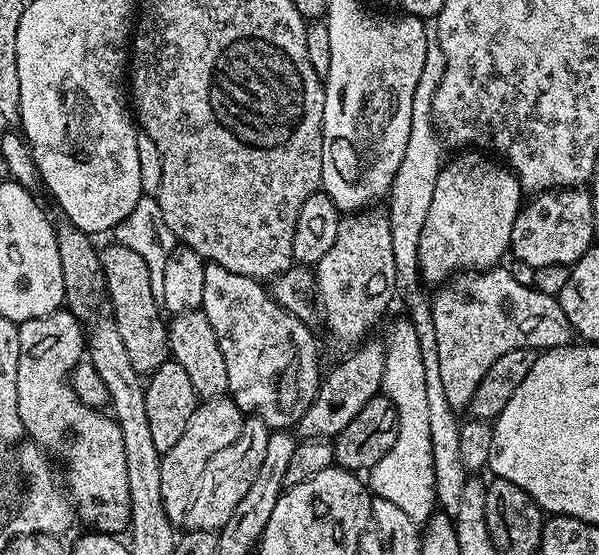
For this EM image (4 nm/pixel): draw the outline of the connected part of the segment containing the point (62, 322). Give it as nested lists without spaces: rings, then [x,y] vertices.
[[[60,308],[52,312],[49,316],[41,316],[33,320],[25,320],[18,323],[19,328],[19,343],[21,344],[21,356],[17,364],[17,408],[21,412],[21,424],[25,431],[26,437],[30,441],[38,444],[52,459],[60,458],[63,461],[63,466],[67,469],[67,482],[65,481],[66,489],[69,491],[69,497],[77,511],[78,521],[81,523],[88,522],[92,531],[100,534],[109,534],[119,536],[128,529],[131,521],[131,497],[129,496],[129,476],[127,475],[127,464],[125,462],[125,440],[118,422],[114,417],[103,415],[102,409],[87,406],[81,401],[74,392],[74,388],[69,379],[72,377],[72,371],[81,361],[85,354],[85,331],[80,326],[79,321],[71,315],[71,311],[66,308]]]

